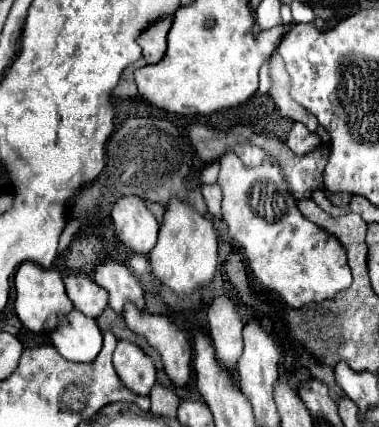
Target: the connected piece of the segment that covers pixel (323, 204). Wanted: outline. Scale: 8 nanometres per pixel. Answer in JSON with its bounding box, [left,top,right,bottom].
[311,191,349,217]

